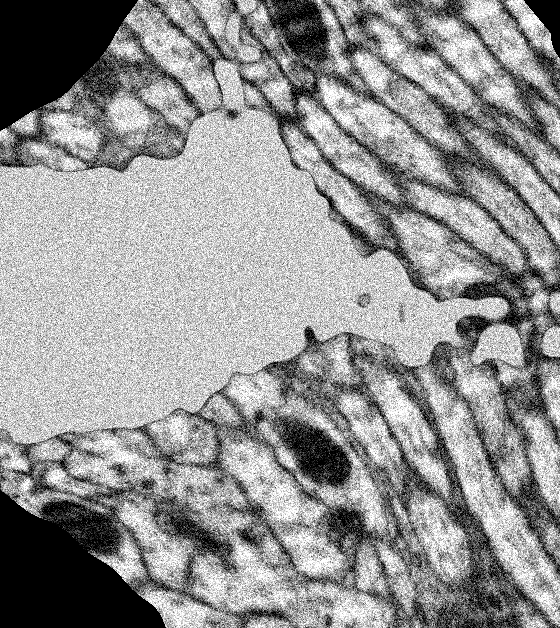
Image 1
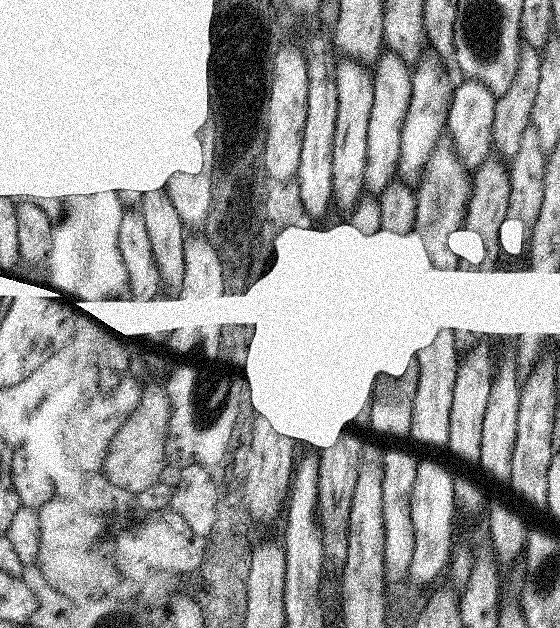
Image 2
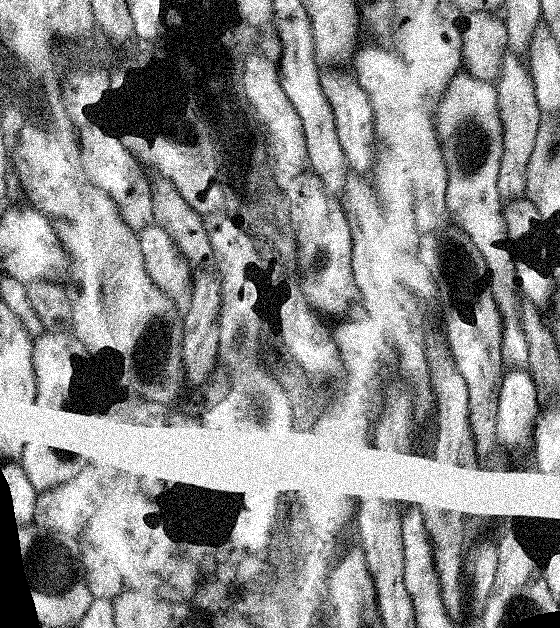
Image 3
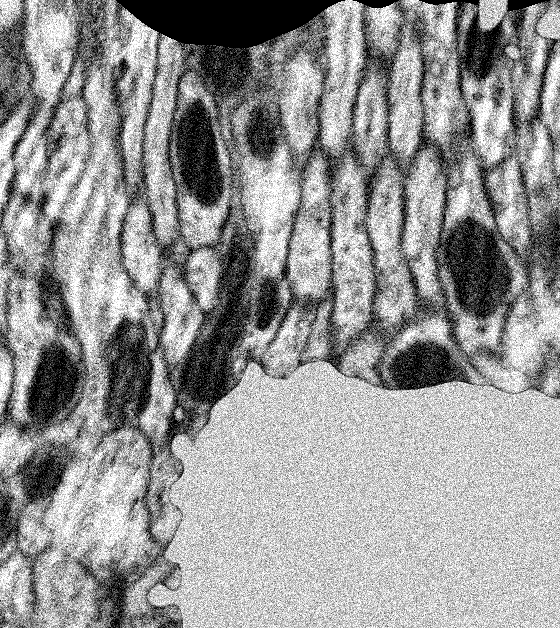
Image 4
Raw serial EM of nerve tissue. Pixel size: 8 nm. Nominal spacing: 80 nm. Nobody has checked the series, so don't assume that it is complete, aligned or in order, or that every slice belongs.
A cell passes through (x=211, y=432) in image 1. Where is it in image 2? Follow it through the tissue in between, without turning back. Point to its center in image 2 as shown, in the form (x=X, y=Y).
(x=135, y=244)

